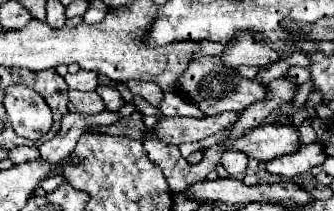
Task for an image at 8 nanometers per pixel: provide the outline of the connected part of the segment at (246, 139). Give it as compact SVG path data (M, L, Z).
M267 123L251 129L239 139L233 139L225 145L227 149L235 149L253 159L271 161L273 157L281 157L287 153L295 153L299 149L299 135L293 127L281 123Z

